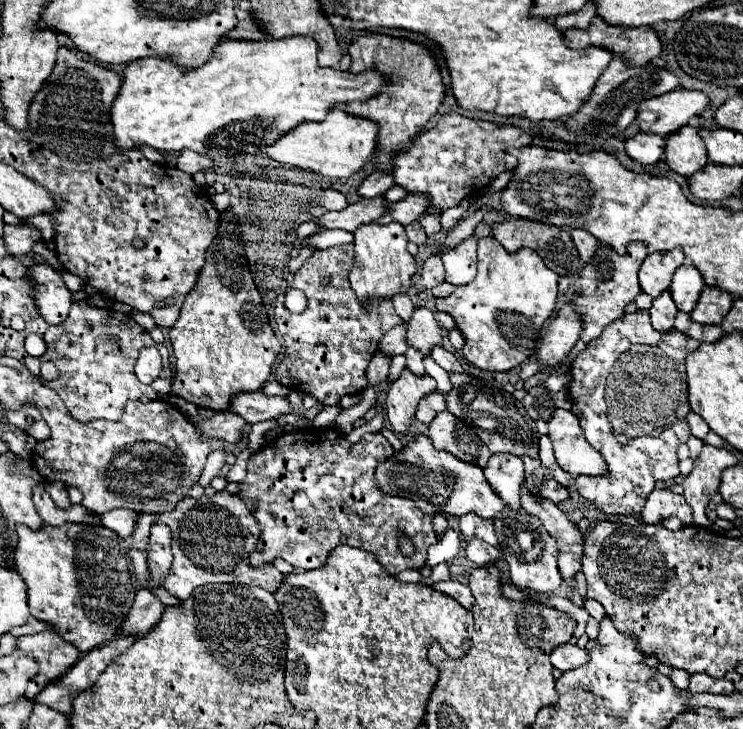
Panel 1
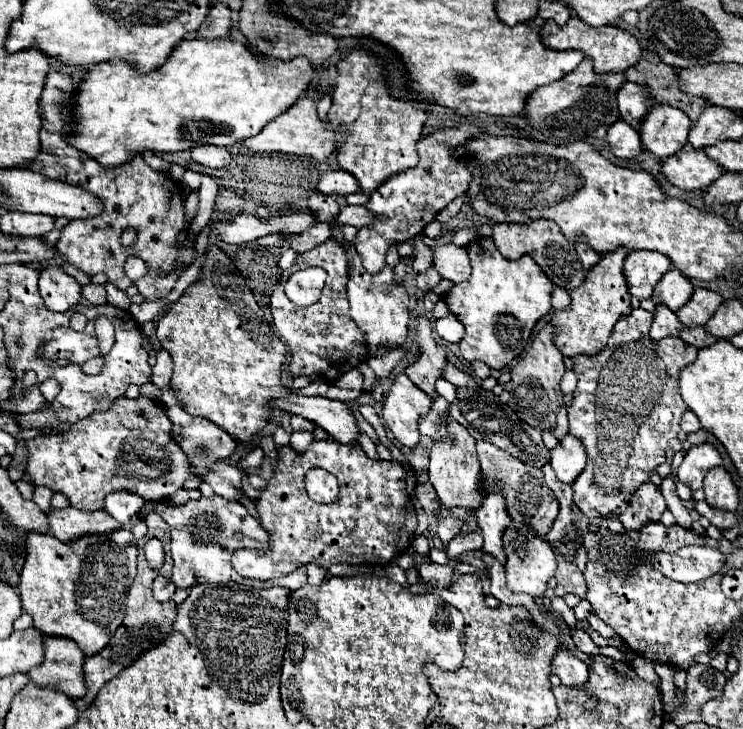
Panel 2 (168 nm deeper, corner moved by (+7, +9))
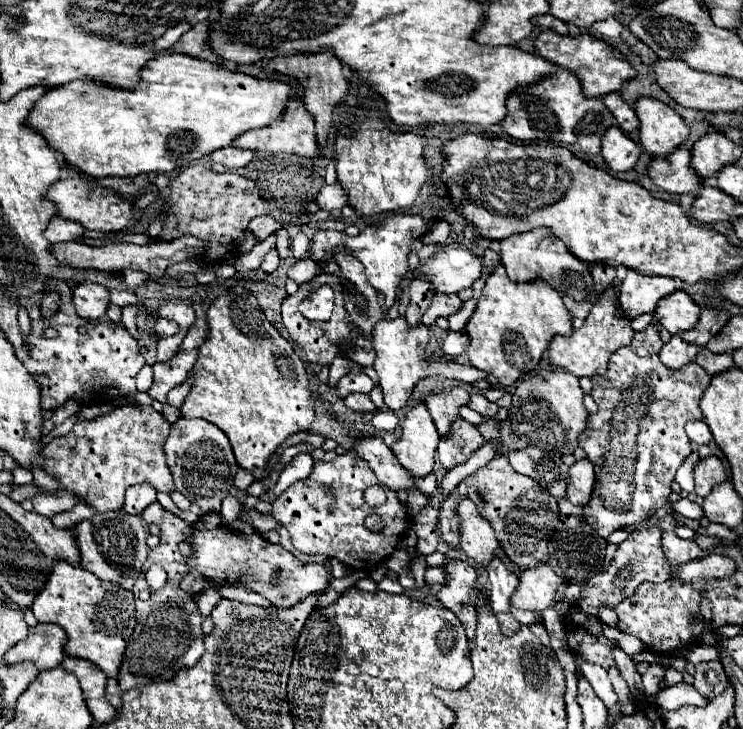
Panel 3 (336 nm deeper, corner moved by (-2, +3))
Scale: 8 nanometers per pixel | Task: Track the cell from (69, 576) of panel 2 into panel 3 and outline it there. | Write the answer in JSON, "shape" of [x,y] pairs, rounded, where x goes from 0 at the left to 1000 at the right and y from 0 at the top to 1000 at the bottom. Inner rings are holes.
{"shape":[[[77,767],[42,838],[52,855],[77,855],[85,860],[90,868],[87,898],[125,907],[144,929],[157,926],[171,877],[182,860],[182,816],[176,811],[168,811],[157,800],[136,797],[109,775],[101,778],[87,767]]]}

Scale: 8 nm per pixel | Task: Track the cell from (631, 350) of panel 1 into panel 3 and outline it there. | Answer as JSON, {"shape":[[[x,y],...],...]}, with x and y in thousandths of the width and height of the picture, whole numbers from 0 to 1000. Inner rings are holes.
{"shape":[[[876,443],[871,451],[857,454],[855,462],[852,462],[852,468],[849,468],[847,473],[830,479],[830,481],[822,487],[817,514],[801,514],[801,517],[798,517],[798,536],[795,536],[795,542],[798,542],[798,547],[801,547],[806,564],[793,569],[793,575],[790,575],[790,588],[779,597],[779,613],[790,621],[793,632],[801,638],[801,671],[798,671],[798,676],[795,676],[793,690],[787,693],[787,715],[790,715],[812,739],[820,737],[820,734],[822,734],[825,728],[830,728],[830,726],[852,723],[852,720],[868,715],[868,712],[876,709],[887,695],[892,695],[892,693],[898,690],[898,682],[900,682],[900,676],[903,676],[903,663],[906,663],[906,657],[908,657],[908,646],[914,643],[914,638],[919,635],[919,630],[927,627],[927,621],[930,621],[930,605],[927,605],[927,599],[922,597],[922,588],[919,588],[919,586],[922,586],[922,580],[930,578],[930,575],[946,575],[946,569],[943,569],[943,564],[941,564],[941,547],[943,547],[949,531],[952,531],[954,523],[957,523],[954,512],[952,512],[943,501],[938,501],[938,498],[925,498],[925,501],[919,501],[917,506],[900,506],[900,503],[895,503],[895,501],[890,498],[890,492],[887,492],[887,479],[890,479],[887,451],[884,451],[884,446]]]}

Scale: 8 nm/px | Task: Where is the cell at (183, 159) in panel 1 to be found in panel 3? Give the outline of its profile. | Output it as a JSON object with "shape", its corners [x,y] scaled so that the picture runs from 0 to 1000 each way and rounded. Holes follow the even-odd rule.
{"shape":[[[300,202],[297,207],[287,207],[287,213],[281,213],[281,215],[284,215],[284,221],[292,221],[292,224],[303,226],[308,235],[314,235],[314,232],[330,229],[330,226],[341,218],[341,213],[343,213],[343,210],[335,207],[335,204]]]}

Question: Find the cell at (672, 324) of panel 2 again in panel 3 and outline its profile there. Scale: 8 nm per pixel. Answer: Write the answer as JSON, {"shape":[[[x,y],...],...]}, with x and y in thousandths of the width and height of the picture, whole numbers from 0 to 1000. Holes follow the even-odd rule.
{"shape":[[[911,457],[911,460],[903,462],[900,471],[895,471],[895,473],[890,476],[887,490],[890,490],[892,501],[911,506],[911,503],[919,503],[922,498],[930,498],[930,495],[935,492],[938,481],[941,481],[938,473],[922,471],[922,468],[917,465],[917,460]]]}

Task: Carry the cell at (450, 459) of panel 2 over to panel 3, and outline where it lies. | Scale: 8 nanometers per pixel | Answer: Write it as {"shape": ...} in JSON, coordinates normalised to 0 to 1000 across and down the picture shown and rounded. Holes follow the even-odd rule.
{"shape":[[[623,682],[615,693],[615,709],[618,709],[618,739],[620,739],[620,753],[642,772],[642,775],[655,775],[658,767],[664,761],[674,761],[680,764],[674,756],[672,756],[672,745],[666,739],[666,728],[661,723],[661,717],[642,701],[642,695],[637,693],[637,687],[631,682]]]}

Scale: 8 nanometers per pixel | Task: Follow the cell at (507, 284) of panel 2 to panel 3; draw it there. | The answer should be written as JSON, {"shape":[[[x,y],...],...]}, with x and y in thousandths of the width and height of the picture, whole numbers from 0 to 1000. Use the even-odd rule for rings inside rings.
{"shape":[[[672,361],[653,388],[642,424],[634,432],[626,454],[631,460],[629,490],[634,501],[661,512],[677,531],[685,531],[707,509],[723,503],[731,481],[747,460],[769,460],[771,446],[769,429],[763,427],[755,405],[736,385],[688,385],[680,366]]]}

